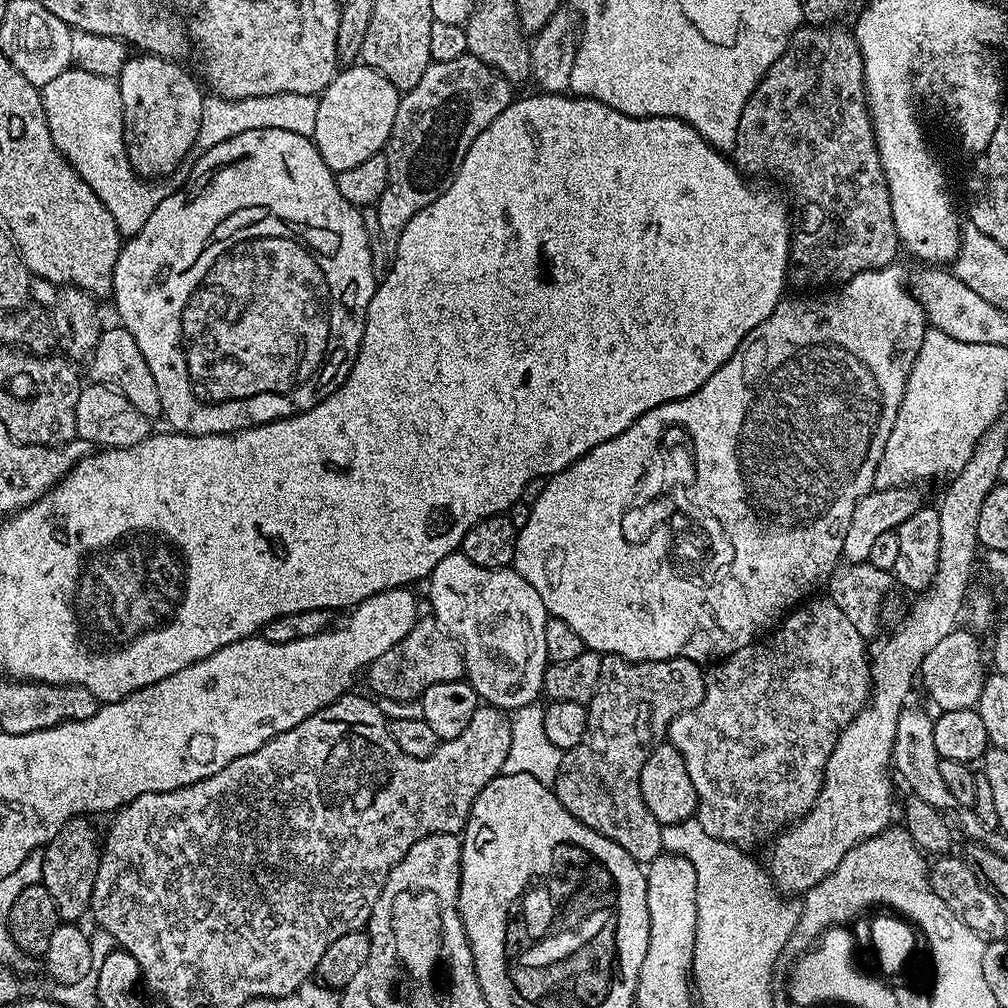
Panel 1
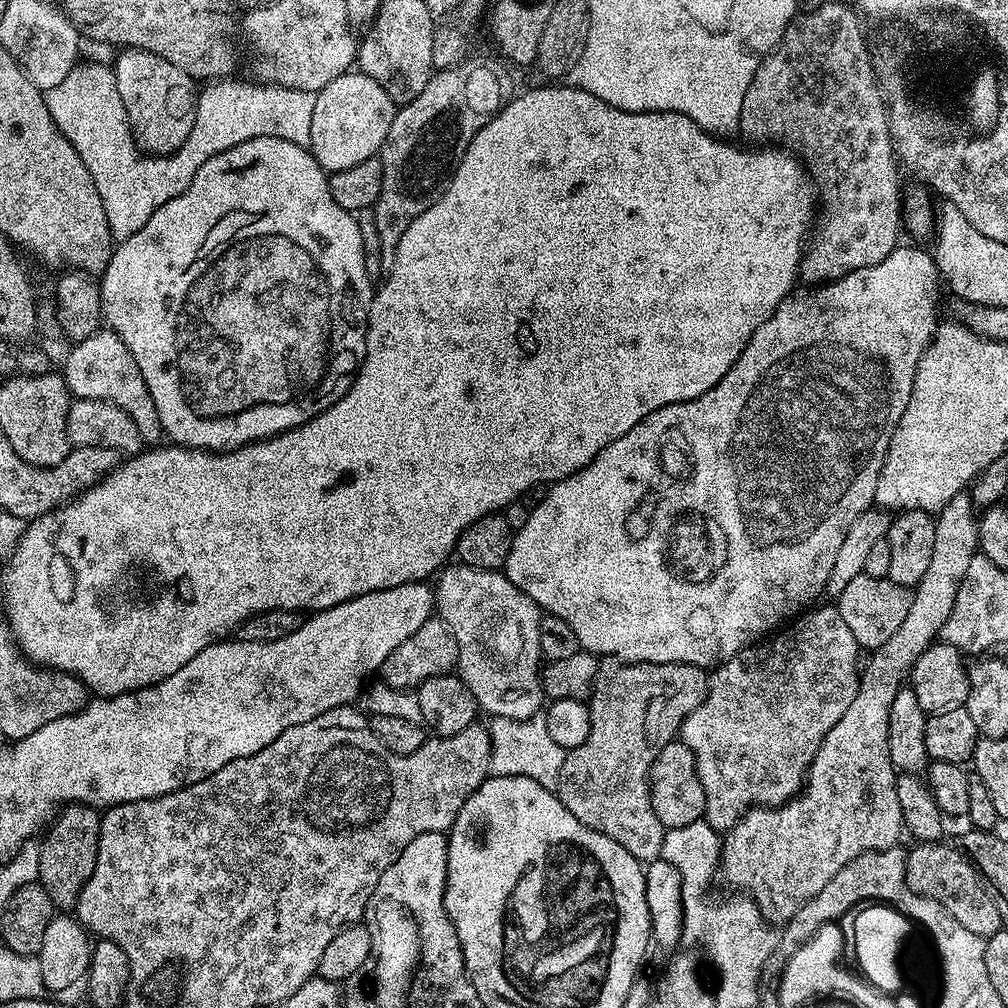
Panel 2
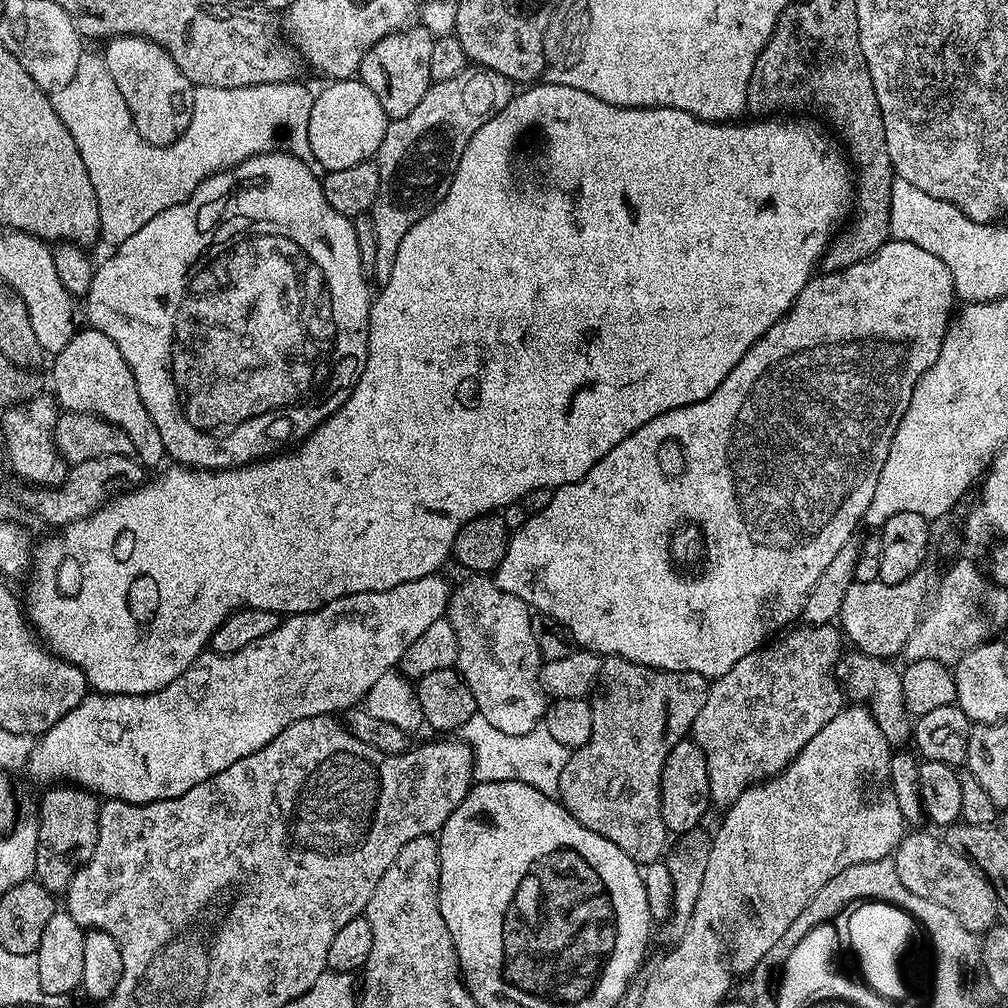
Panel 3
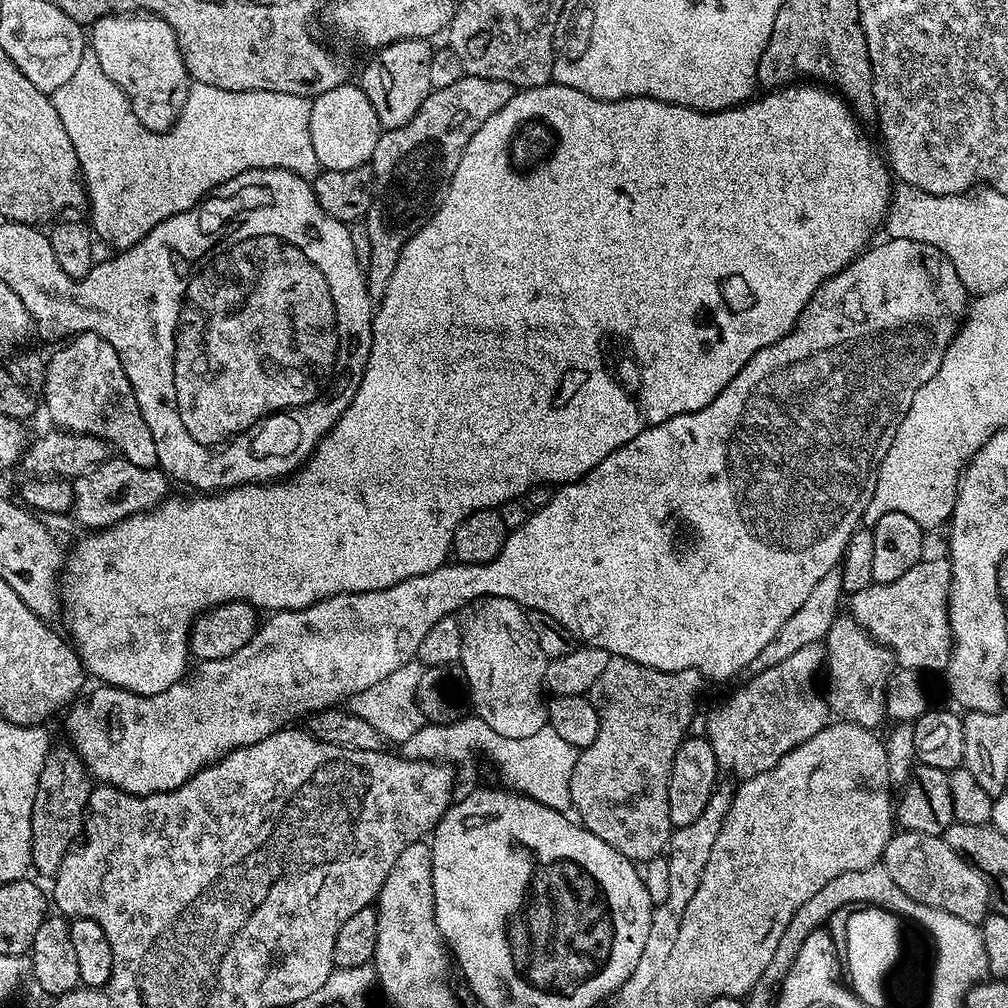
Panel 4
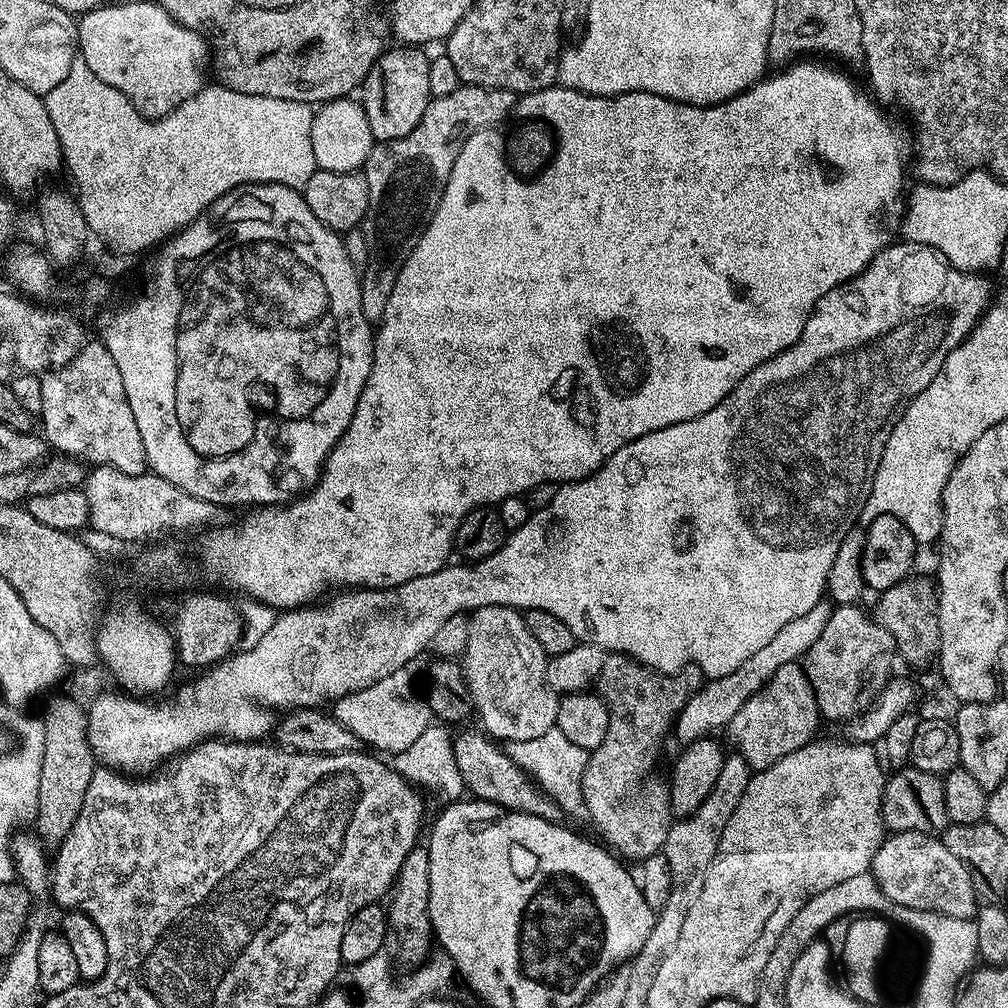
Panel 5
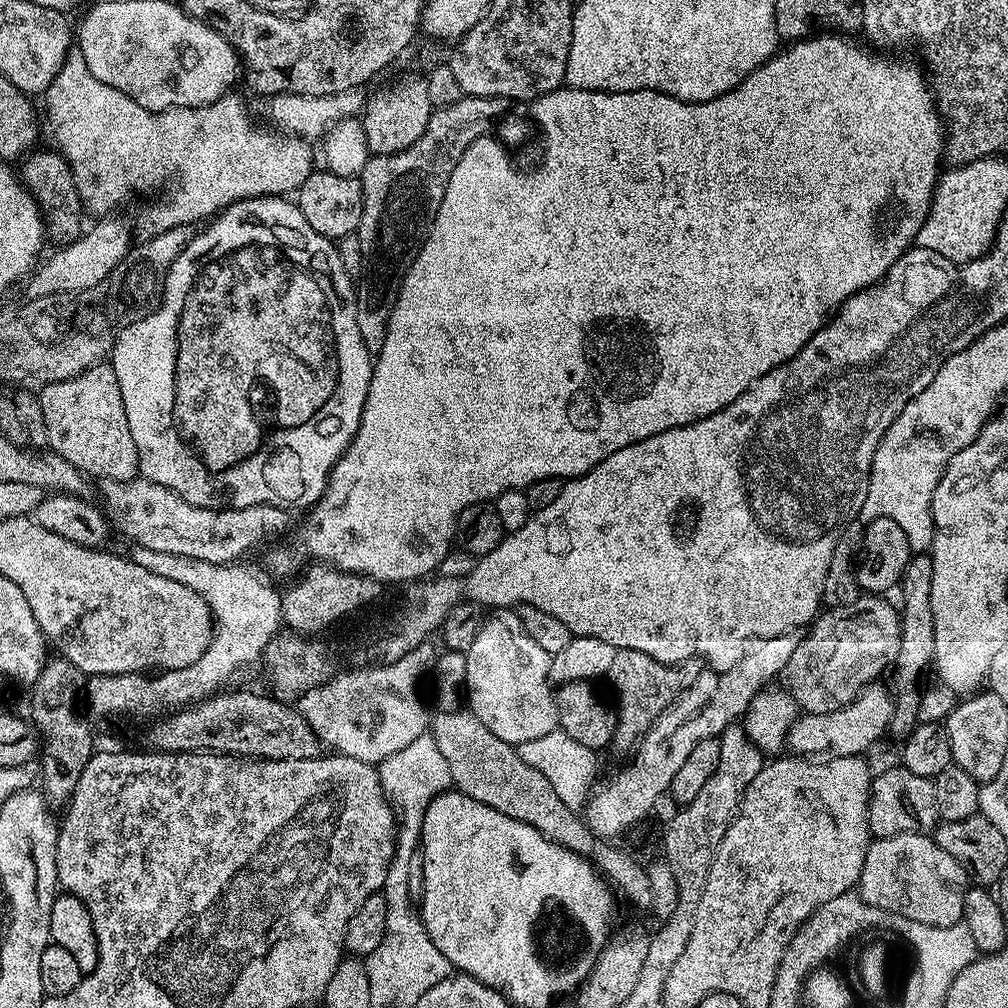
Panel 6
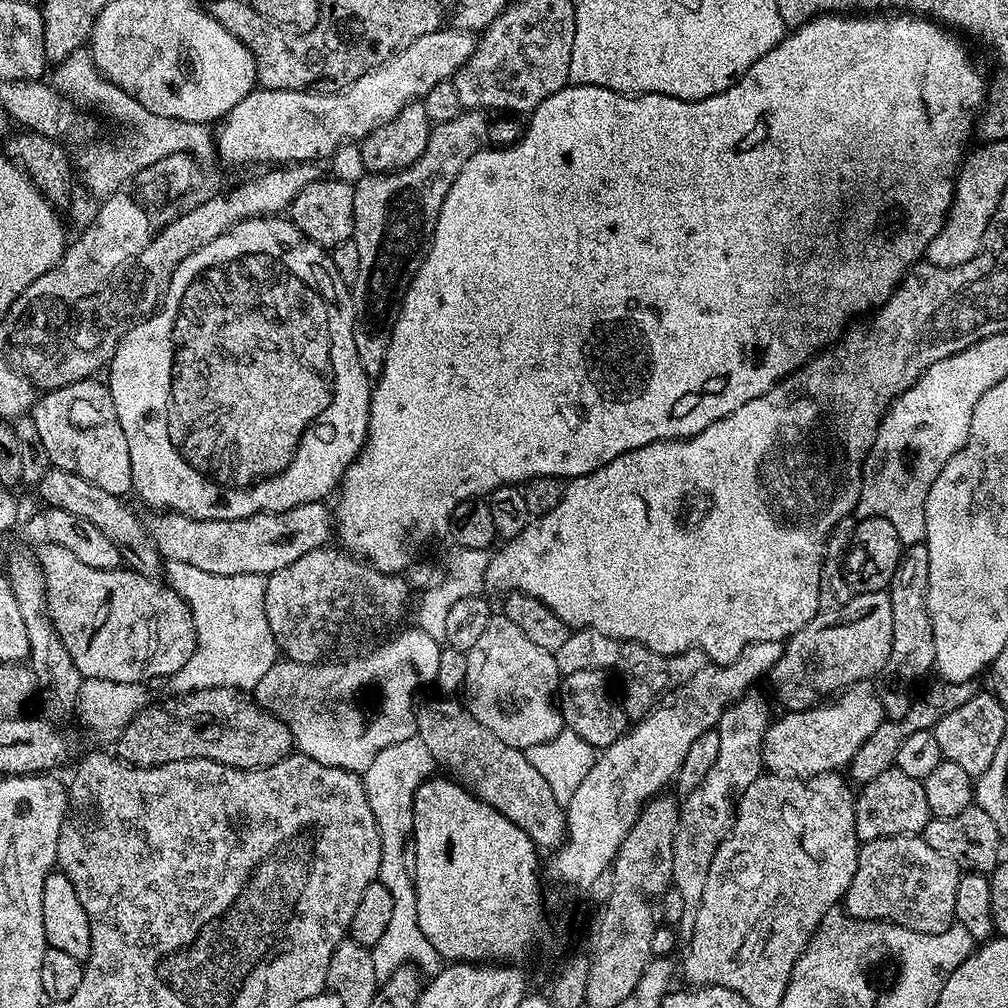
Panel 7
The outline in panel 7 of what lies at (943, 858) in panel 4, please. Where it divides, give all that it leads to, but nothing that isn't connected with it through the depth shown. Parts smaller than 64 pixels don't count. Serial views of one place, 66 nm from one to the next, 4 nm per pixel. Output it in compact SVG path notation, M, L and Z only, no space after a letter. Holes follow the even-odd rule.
M923 835L891 836L861 843L858 866L846 890L842 907L849 916L859 920L887 920L889 924L906 926L922 934L942 934L955 921L954 901L958 895L958 882L962 869L946 854L938 854L924 841Z

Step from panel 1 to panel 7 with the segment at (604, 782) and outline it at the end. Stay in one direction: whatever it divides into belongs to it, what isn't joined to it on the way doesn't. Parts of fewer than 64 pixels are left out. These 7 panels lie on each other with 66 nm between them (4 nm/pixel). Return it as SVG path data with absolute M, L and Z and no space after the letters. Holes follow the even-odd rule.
M621 643L615 671L620 672L618 688L622 693L624 712L629 721L644 719L665 697L683 688L686 682L690 682L690 678L694 678L694 674L698 674L698 670L709 667L709 664L708 656L700 648L691 648L673 656L667 656L658 654L641 644Z

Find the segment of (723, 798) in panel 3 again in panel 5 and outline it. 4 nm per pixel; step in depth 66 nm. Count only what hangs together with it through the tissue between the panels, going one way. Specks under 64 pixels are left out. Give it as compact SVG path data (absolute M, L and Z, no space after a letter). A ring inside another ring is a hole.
M799 663L787 664L766 681L758 694L748 699L738 714L734 714L728 723L726 735L732 739L736 747L733 749L748 763L748 767L759 770L774 766L774 762L786 758L786 754L794 754L794 750L813 743L812 734L816 730L816 723L821 723L821 720L814 692L803 667Z

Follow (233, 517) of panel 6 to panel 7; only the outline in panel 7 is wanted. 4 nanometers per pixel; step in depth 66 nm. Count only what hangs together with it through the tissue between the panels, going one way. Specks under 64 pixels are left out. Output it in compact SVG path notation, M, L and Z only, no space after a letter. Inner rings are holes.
M324 502L303 504L285 512L259 512L233 520L199 520L168 510L157 515L160 517L156 521L151 521L150 531L164 560L187 562L190 566L198 566L198 570L206 570L206 574L258 574L267 577L290 566L290 562L298 562L302 554L310 554L310 550L325 547L329 543L334 532L334 516L329 505L328 508L326 505Z

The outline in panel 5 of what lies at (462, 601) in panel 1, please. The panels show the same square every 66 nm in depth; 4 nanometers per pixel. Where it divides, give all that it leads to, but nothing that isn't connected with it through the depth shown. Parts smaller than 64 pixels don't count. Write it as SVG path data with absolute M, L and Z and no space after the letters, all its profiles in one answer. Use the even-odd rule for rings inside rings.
M482 606L468 616L470 622L470 642L462 657L464 677L472 695L472 707L475 715L480 715L483 731L496 742L517 740L526 742L530 738L539 738L556 726L558 706L557 693L548 687L546 666L549 657L544 655L542 646L534 642L534 634L526 630L523 615L515 608L506 606Z

